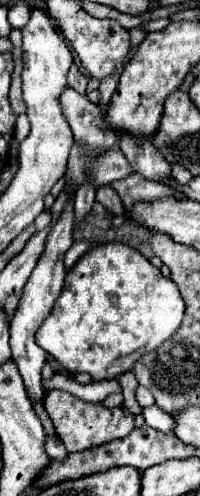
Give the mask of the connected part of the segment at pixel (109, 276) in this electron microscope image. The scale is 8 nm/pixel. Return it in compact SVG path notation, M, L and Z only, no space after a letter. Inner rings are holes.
M104 243L86 251L68 271L64 289L56 299L50 315L36 331L36 343L52 355L70 373L90 373L98 379L114 379L134 367L138 355L160 347L180 327L184 299L172 279L162 277L142 253L124 243Z

